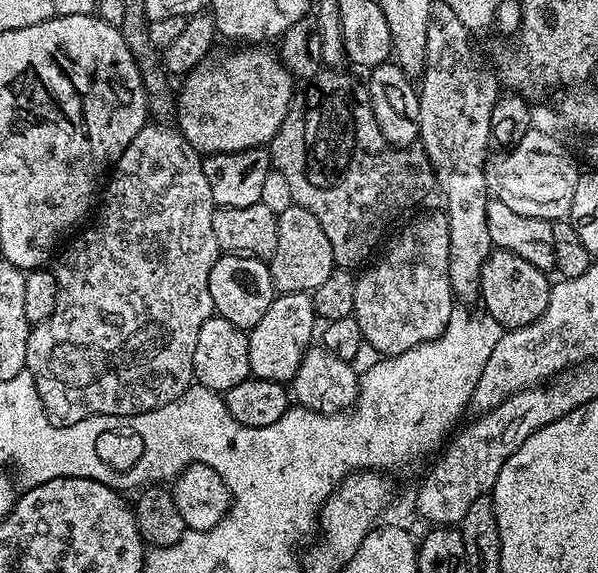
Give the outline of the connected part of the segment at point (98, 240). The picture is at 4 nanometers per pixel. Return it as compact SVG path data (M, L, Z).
M146 123L145 127L139 130L139 134L131 138L127 150L123 150L123 154L116 162L115 171L108 177L109 185L106 188L104 185L103 195L100 197L101 209L98 210L93 225L65 253L62 251L56 257L57 265L55 260L51 271L57 279L57 305L51 318L47 318L30 331L25 366L39 390L39 398L45 407L47 418L58 428L66 428L92 416L128 418L140 416L143 412L153 412L167 402L177 399L194 383L195 338L199 338L199 326L203 326L203 322L207 322L207 318L214 315L209 279L211 266L215 266L219 255L215 230L211 230L215 205L211 198L211 186L207 186L207 174L203 174L202 159L202 153L196 152L191 142L187 142L187 138L176 127L164 128L161 124Z

